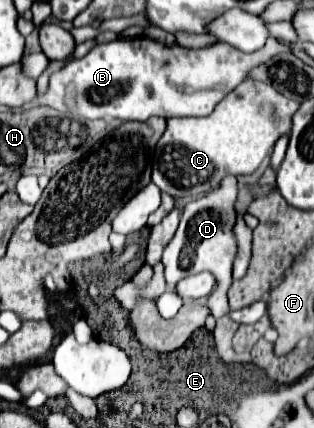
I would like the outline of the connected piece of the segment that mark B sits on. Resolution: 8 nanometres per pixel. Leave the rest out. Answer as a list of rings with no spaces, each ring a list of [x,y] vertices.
[[[136,36],[132,40],[112,40],[106,44],[96,44],[84,58],[74,58],[68,66],[60,72],[52,74],[50,88],[46,94],[38,96],[38,102],[44,106],[52,106],[60,112],[74,112],[88,120],[96,118],[118,118],[118,120],[148,120],[150,116],[208,116],[214,106],[242,80],[248,78],[248,72],[258,64],[278,56],[290,54],[290,46],[282,44],[278,38],[268,38],[260,50],[254,52],[240,52],[230,44],[216,42],[206,48],[184,48],[180,44],[160,44],[148,36]]]

